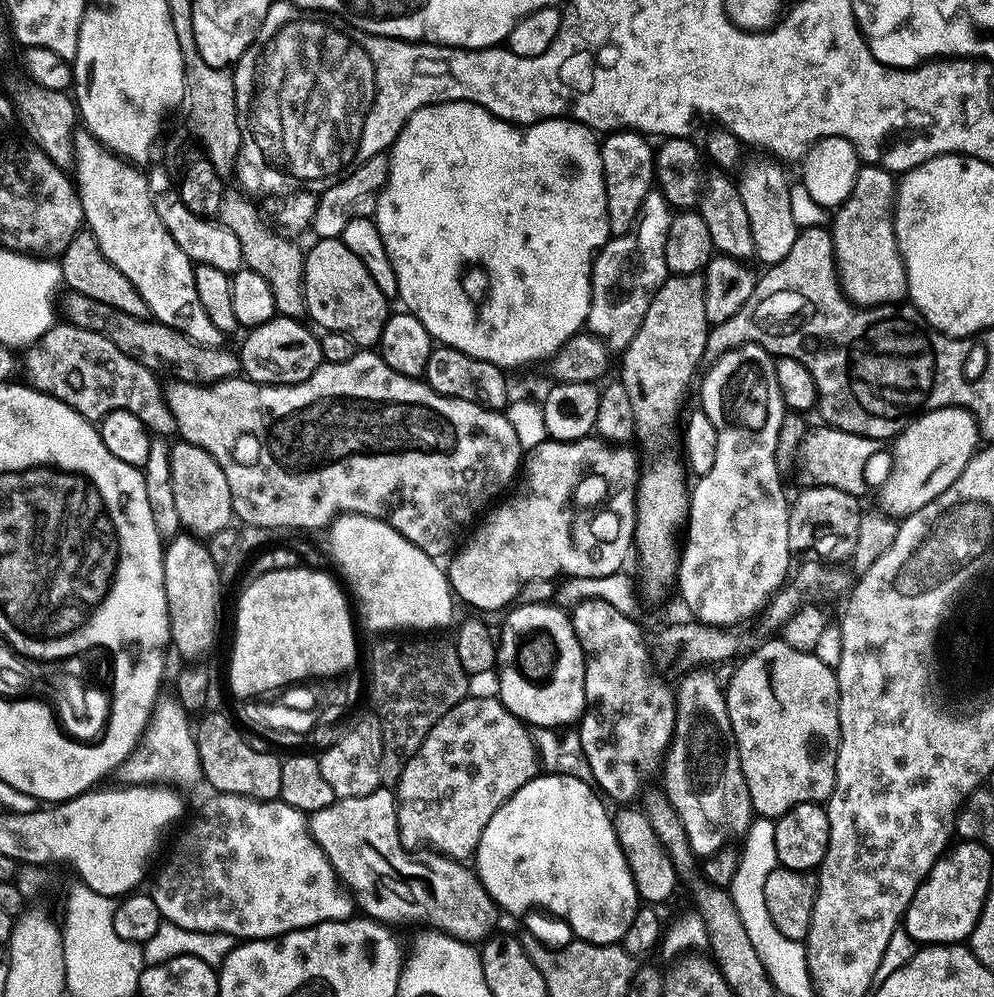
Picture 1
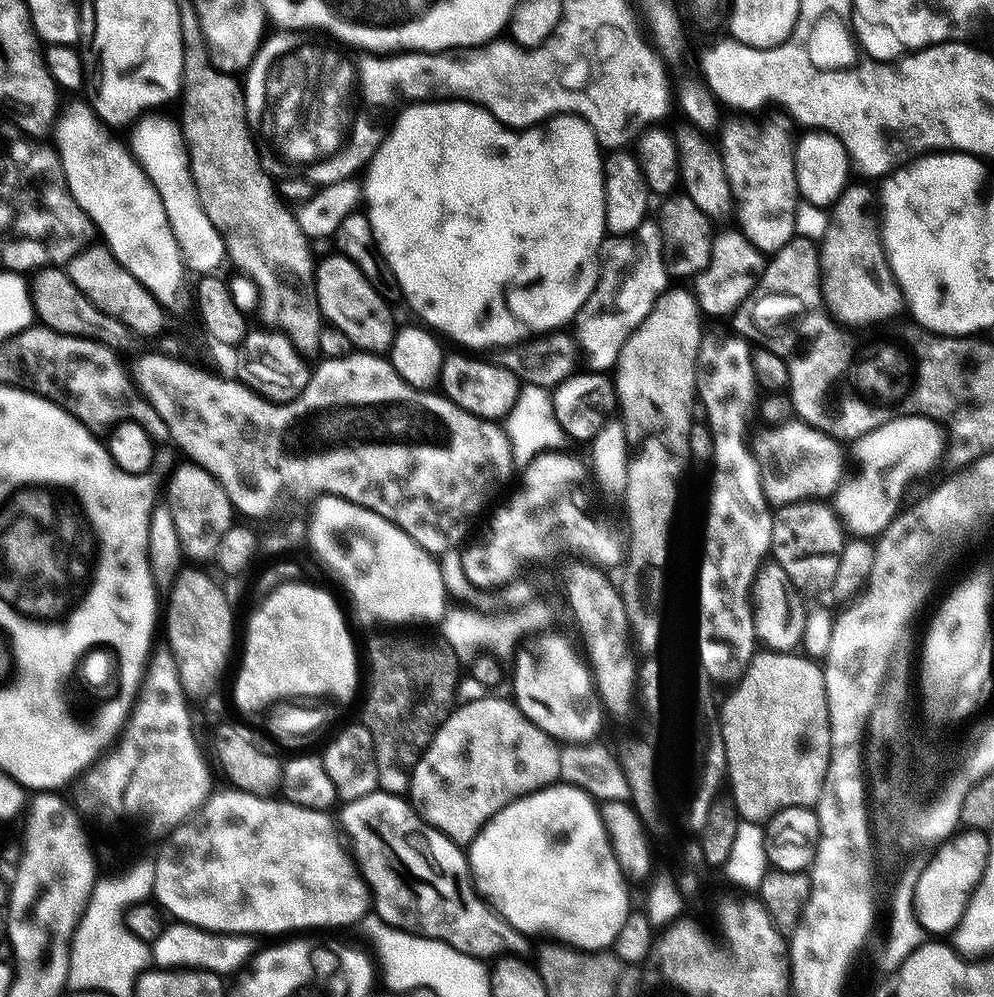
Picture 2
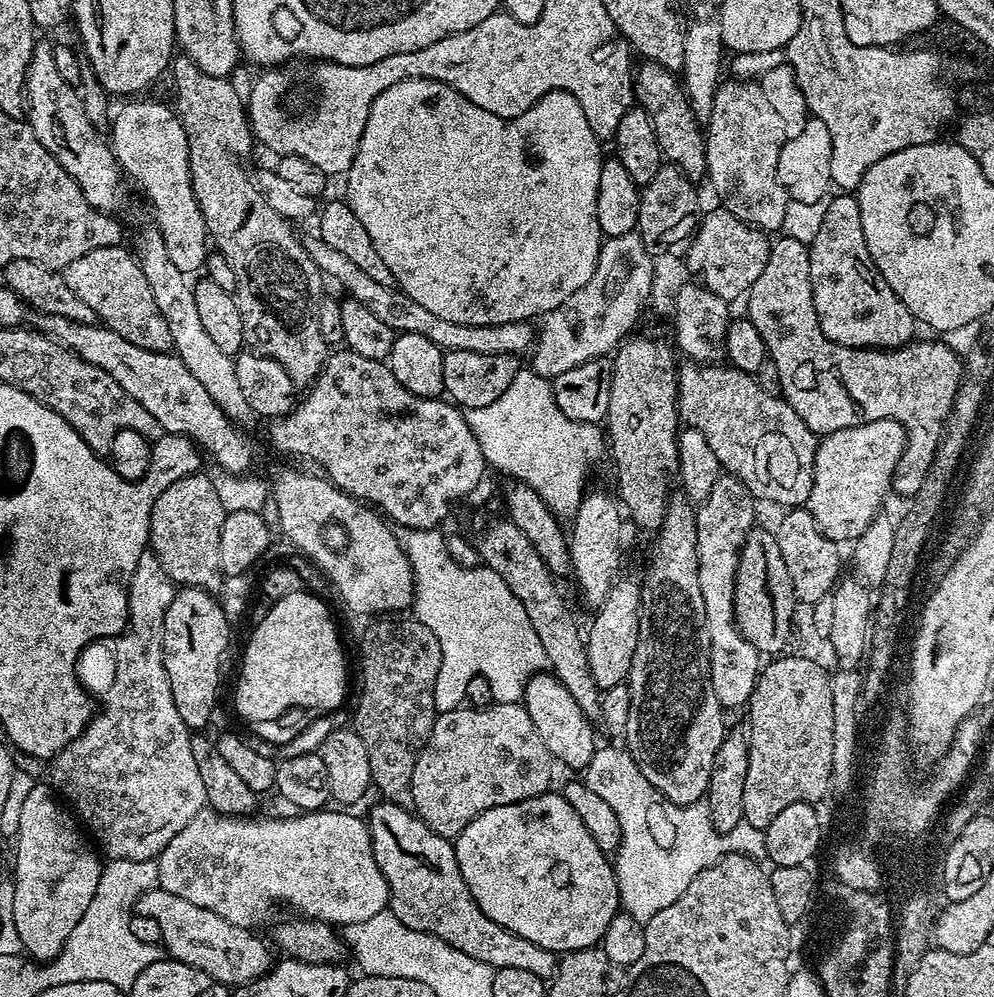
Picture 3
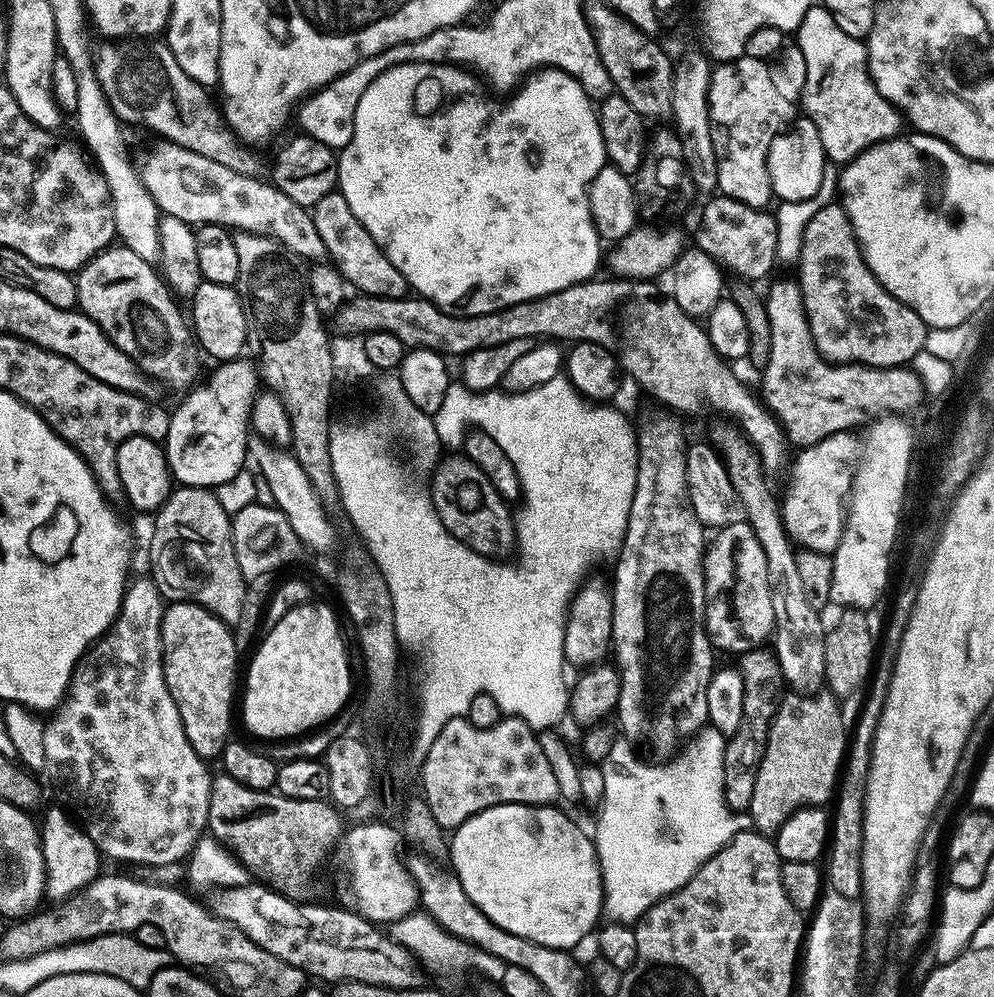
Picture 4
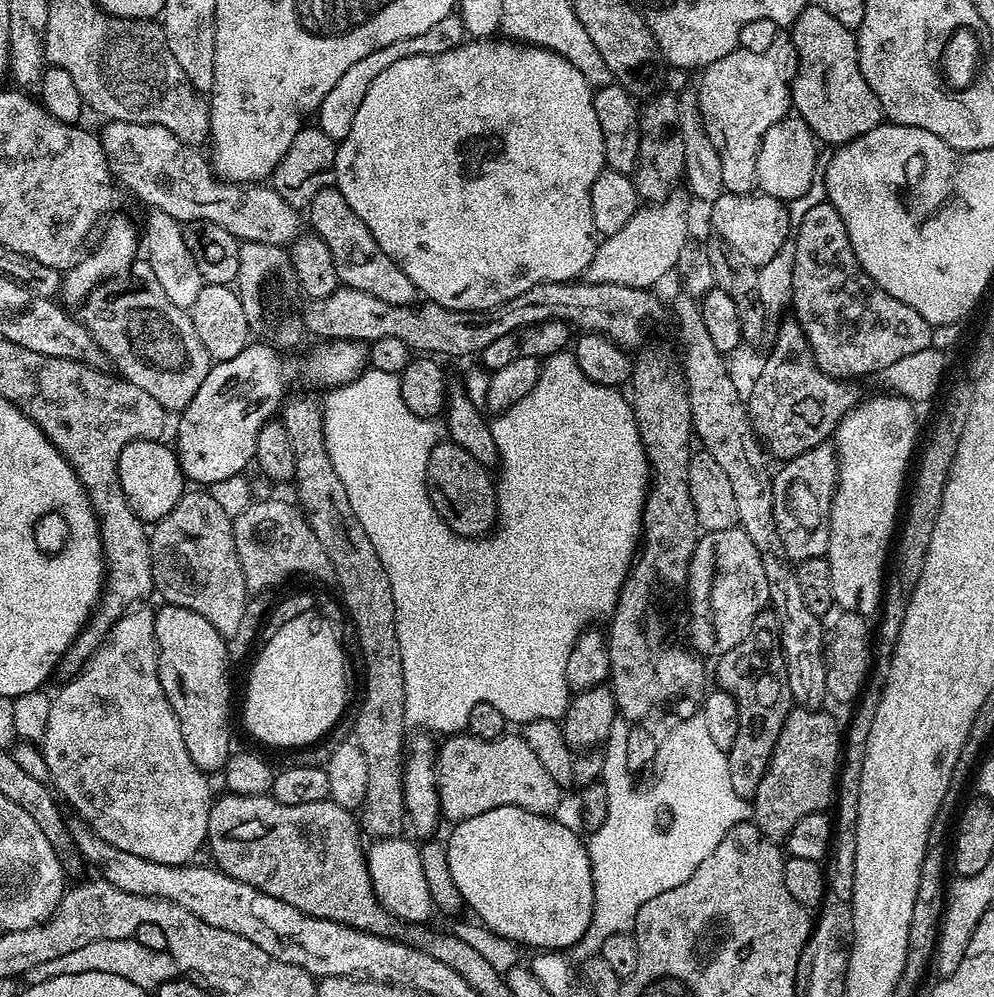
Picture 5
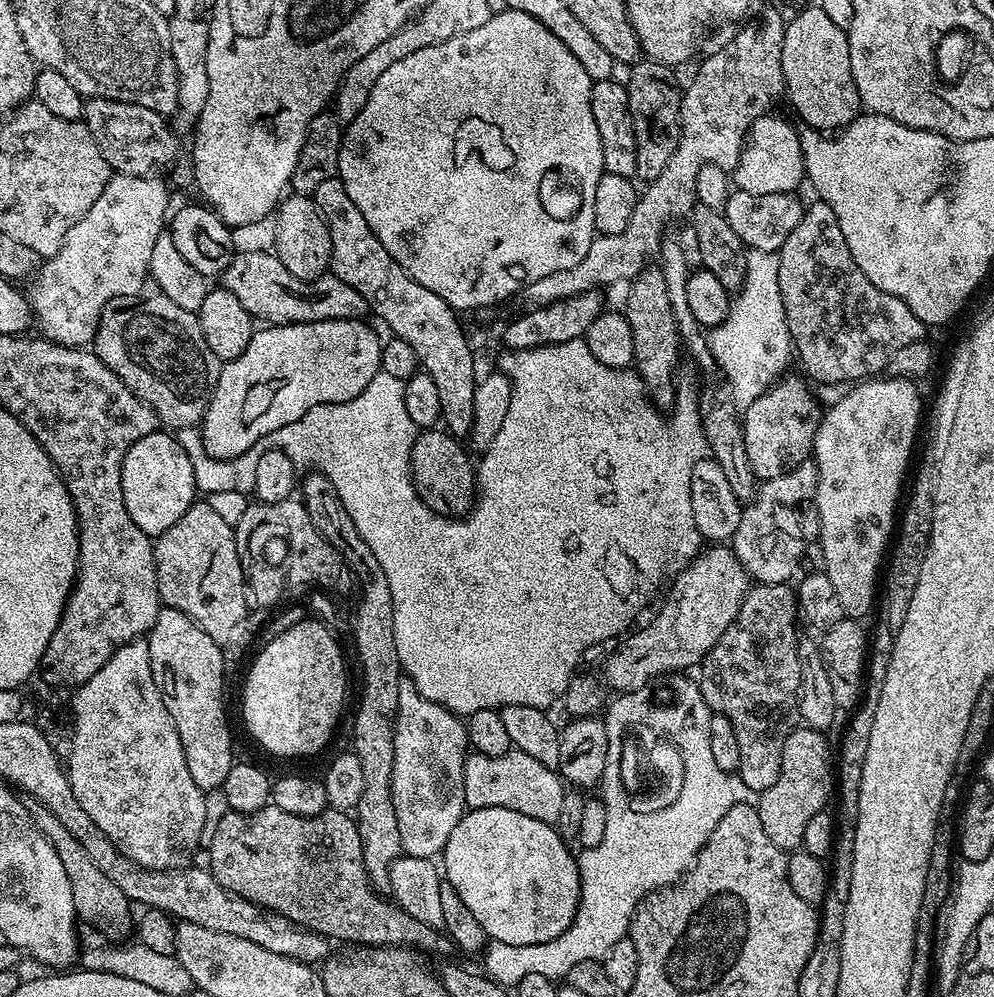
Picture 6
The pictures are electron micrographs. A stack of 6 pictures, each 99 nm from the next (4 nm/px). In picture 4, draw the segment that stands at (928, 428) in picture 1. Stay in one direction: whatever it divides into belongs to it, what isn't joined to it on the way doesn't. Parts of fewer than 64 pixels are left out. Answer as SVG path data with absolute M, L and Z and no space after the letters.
M852 432L830 434L822 438L822 442L800 448L791 461L792 481L788 484L788 493L782 496L782 515L789 537L803 548L832 554L840 545L846 530L846 501L862 456L861 441L854 437Z

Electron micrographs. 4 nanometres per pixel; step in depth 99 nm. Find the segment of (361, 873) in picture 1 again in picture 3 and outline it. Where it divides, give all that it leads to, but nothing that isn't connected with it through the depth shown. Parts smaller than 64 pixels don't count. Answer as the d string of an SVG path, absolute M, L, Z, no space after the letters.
M387 802L366 816L374 858L388 883L390 910L410 930L418 930L486 962L492 969L513 968L538 974L551 981L558 963L557 953L546 950L494 922L476 904L456 861L456 849L445 837L423 824L407 808Z

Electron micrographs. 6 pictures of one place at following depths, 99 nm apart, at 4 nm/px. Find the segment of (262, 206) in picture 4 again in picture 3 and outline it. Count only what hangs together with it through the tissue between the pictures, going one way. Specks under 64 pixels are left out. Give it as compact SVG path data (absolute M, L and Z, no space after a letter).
M319 238L304 240L304 249L310 254L310 258L320 267L321 273L332 280L337 280L345 288L351 299L362 302L370 314L374 314L386 326L390 326L393 332L399 334L409 332L410 334L422 334L422 338L430 338L434 346L443 348L445 352L454 350L474 350L474 354L510 354L511 356L523 357L531 353L536 343L538 332L533 325L526 320L515 320L505 324L491 324L490 326L470 326L458 322L446 322L446 318L438 318L438 314L430 314L414 298L410 298L395 286L381 286L374 282L370 274L358 267L346 254L334 250L334 246L326 246L326 242Z

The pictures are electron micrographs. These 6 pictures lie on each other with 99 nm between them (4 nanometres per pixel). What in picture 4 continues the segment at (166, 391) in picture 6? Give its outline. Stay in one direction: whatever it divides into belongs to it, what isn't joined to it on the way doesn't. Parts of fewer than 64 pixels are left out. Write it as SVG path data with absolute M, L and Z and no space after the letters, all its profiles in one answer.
M109 246L92 260L86 261L75 273L74 279L79 311L87 314L108 335L110 342L114 342L114 346L118 346L118 350L122 350L122 354L133 360L148 377L158 382L165 380L176 388L187 389L193 383L191 380L196 376L196 358L192 354L194 342L189 325L186 323L185 315L183 318L180 314L175 304L177 301L153 265L142 262L142 258L134 254L134 250L123 246Z

